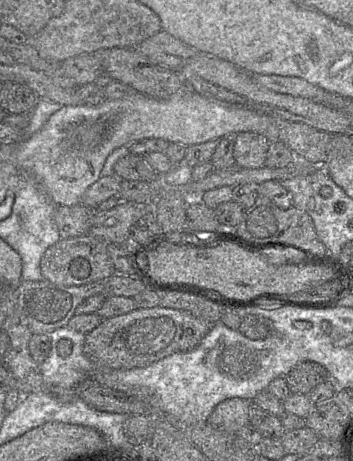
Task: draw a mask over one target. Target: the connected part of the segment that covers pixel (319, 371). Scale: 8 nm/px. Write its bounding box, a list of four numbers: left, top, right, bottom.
[285,361,328,395]

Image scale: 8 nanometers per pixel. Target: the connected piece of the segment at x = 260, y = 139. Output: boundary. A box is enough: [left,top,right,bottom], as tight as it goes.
[233,132,268,169]

